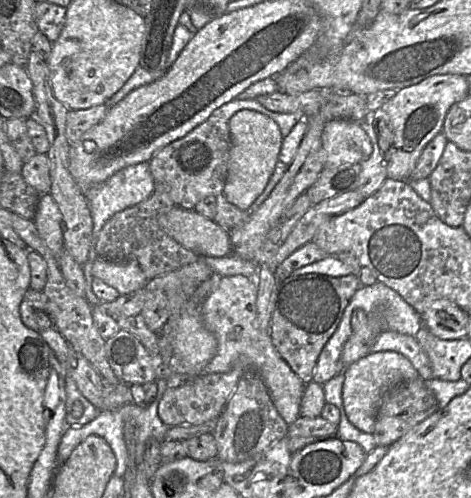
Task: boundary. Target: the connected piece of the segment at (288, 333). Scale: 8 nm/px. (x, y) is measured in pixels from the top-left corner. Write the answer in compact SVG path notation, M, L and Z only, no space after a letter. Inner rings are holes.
M316 273L293 275L279 283L270 335L279 355L304 384L312 382L321 351L336 331L345 308L360 287L359 277L353 274L343 277Z

